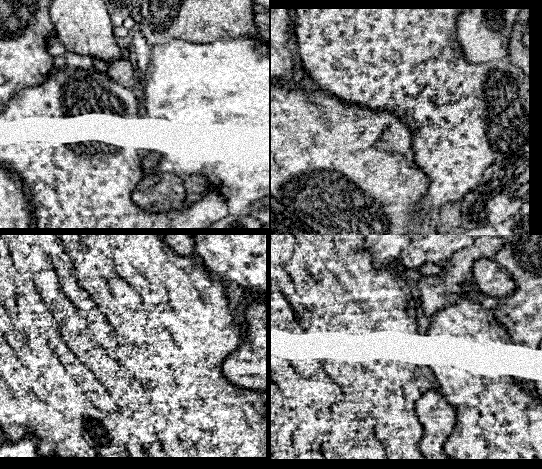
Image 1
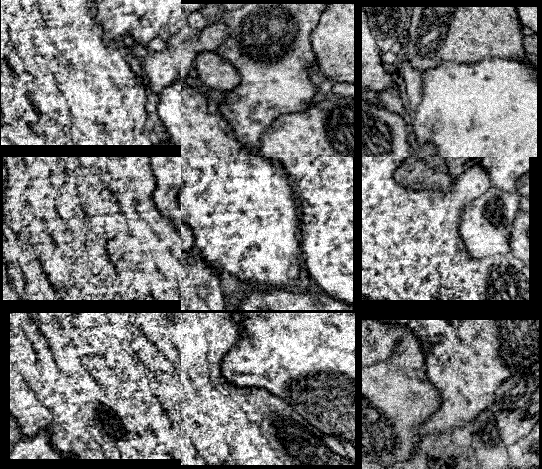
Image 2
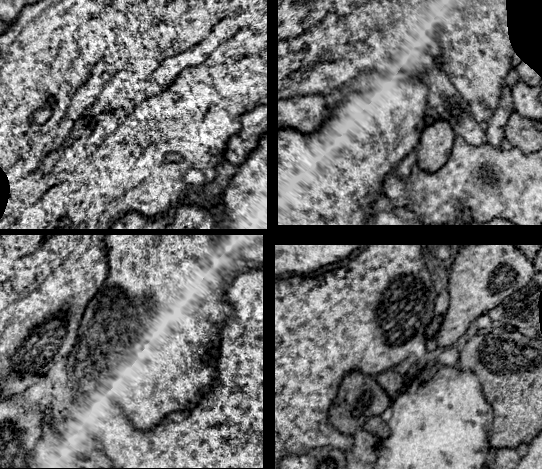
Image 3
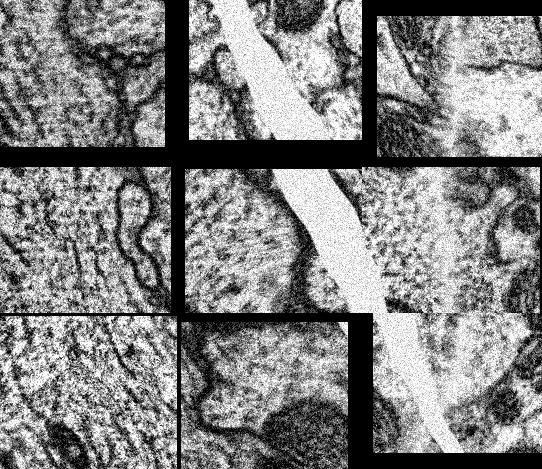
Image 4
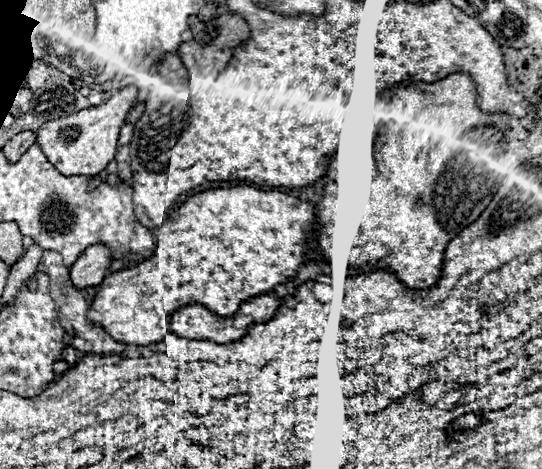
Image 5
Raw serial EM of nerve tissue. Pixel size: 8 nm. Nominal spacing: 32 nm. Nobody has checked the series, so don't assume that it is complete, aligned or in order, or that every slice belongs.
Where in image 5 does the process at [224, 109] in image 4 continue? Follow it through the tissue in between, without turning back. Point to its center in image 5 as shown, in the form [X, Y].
[223, 243]

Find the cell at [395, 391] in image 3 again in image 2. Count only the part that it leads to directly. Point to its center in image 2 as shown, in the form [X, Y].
[422, 156]

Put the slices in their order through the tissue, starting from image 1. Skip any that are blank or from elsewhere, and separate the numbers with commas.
1, 2, 4, 5, 3

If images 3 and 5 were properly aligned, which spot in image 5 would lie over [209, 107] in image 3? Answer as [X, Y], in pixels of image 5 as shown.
[269, 361]

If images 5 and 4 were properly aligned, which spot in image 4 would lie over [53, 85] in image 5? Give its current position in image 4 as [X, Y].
[420, 24]

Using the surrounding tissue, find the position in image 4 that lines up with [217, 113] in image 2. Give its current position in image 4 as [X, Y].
[230, 112]

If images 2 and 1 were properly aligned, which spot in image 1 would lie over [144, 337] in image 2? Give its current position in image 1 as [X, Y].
[129, 346]

